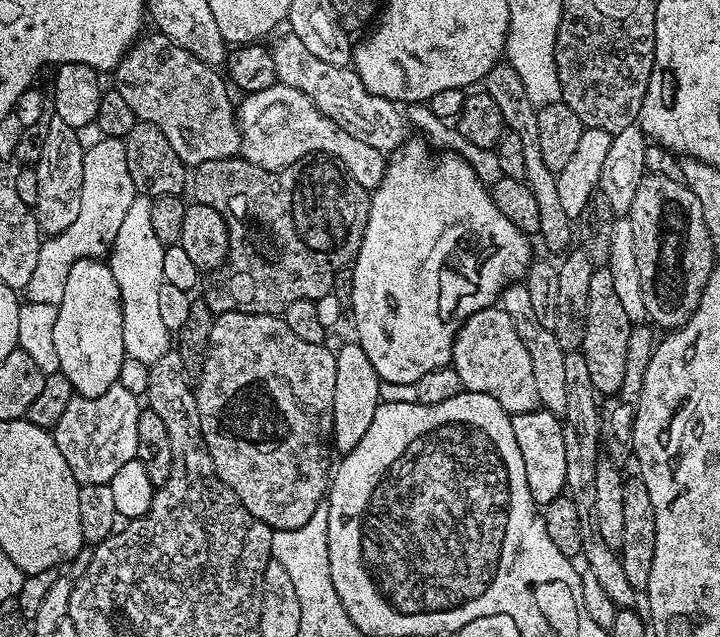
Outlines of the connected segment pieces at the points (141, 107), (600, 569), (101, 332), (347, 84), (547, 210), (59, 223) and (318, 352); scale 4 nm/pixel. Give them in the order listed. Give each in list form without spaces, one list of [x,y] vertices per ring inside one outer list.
[[[157,30],[150,32],[149,36],[148,33],[141,35],[132,51],[115,68],[115,91],[120,92],[122,98],[126,98],[126,102],[129,104],[130,110],[134,110],[137,120],[150,122],[154,126],[158,126],[158,130],[162,130],[162,134],[166,134],[170,146],[174,146],[174,154],[178,154],[178,158],[182,158],[185,166],[195,166],[202,162],[218,162],[219,160],[228,162],[231,161],[231,156],[239,157],[240,126],[236,122],[234,100],[232,104],[231,98],[228,97],[230,88],[225,77],[215,67],[204,64],[188,50],[175,45],[161,32]]]
[[[570,352],[566,355],[566,386],[568,401],[566,414],[562,417],[562,439],[566,442],[566,494],[574,502],[578,510],[578,518],[582,522],[582,560],[587,569],[594,572],[599,585],[615,604],[617,609],[633,607],[637,602],[637,589],[626,582],[626,570],[622,570],[622,562],[617,549],[604,544],[602,535],[595,526],[595,470],[602,457],[602,429],[600,417],[601,405],[596,405],[598,393],[590,382],[590,370],[586,370],[586,358],[583,352]]]
[[[103,259],[79,260],[70,268],[66,278],[66,290],[62,302],[56,305],[58,319],[54,321],[55,367],[66,378],[70,378],[73,393],[86,398],[98,398],[110,390],[120,379],[124,361],[124,343],[122,342],[122,302],[118,282],[114,282],[112,268]]]
[[[285,34],[277,44],[273,43],[271,49],[277,81],[286,86],[294,86],[294,90],[302,90],[302,94],[306,94],[306,98],[310,98],[314,102],[314,106],[318,106],[318,110],[322,110],[322,114],[326,114],[326,118],[338,122],[338,126],[342,126],[342,130],[347,130],[349,134],[354,134],[354,138],[366,142],[366,146],[374,146],[374,150],[385,154],[395,152],[404,143],[406,121],[403,111],[393,101],[382,98],[378,94],[370,94],[370,90],[366,90],[366,86],[362,86],[362,78],[358,78],[355,68],[330,66],[330,62],[322,62],[322,58],[318,58],[298,37],[291,34]]]
[[[507,62],[495,64],[486,74],[482,81],[483,91],[494,98],[498,105],[498,110],[502,110],[502,118],[508,132],[518,134],[519,141],[522,142],[522,153],[525,158],[525,176],[523,180],[534,190],[534,199],[538,202],[538,222],[540,223],[539,239],[542,238],[552,248],[567,249],[568,243],[574,240],[574,224],[568,218],[565,207],[561,205],[561,196],[558,194],[557,173],[546,166],[546,161],[542,159],[542,145],[538,142],[538,111],[534,102],[530,102],[526,90],[522,87],[522,78],[518,78],[518,70]]]
[[[55,116],[43,143],[41,158],[34,165],[38,174],[38,202],[34,211],[45,237],[57,236],[67,230],[70,222],[78,218],[78,210],[82,210],[82,166],[86,144],[80,141],[80,136],[77,129]]]
[[[222,312],[213,319],[212,329],[210,330],[210,346],[207,354],[204,355],[204,365],[198,374],[198,379],[194,384],[196,401],[198,402],[198,418],[202,422],[202,438],[208,447],[210,458],[214,462],[214,470],[218,474],[218,478],[222,482],[226,482],[226,486],[230,486],[230,490],[234,490],[234,494],[238,498],[238,502],[242,502],[242,506],[246,506],[246,510],[250,510],[250,514],[254,514],[254,518],[258,518],[262,522],[266,522],[266,526],[273,530],[298,530],[298,526],[303,526],[307,520],[314,514],[314,510],[318,510],[318,506],[325,503],[328,485],[330,483],[330,464],[328,468],[328,459],[334,456],[332,427],[334,426],[334,394],[335,394],[335,364],[336,352],[324,344],[315,344],[314,342],[305,342],[304,339],[298,338],[291,332],[290,326],[286,326],[286,322],[279,315],[267,316],[266,314],[246,314],[245,312]]]

